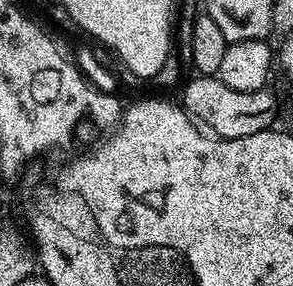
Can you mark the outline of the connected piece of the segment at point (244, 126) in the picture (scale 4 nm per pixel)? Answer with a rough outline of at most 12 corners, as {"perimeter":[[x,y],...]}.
{"perimeter":[[218,76],[185,81],[182,105],[218,138],[273,125],[271,89],[238,92]]}

